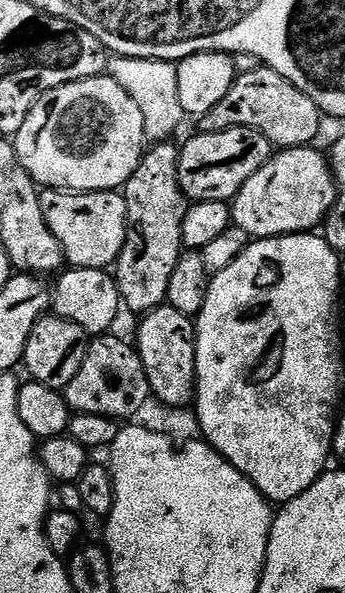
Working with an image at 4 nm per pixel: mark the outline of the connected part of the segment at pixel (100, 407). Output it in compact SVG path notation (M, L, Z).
M109 332L93 337L88 343L88 351L82 360L82 368L78 368L74 380L65 386L62 393L69 411L77 414L93 414L94 416L106 416L117 420L132 420L136 413L150 402L150 391L146 372L142 368L142 360L136 352L135 345L123 342L120 338L115 338L115 333Z

